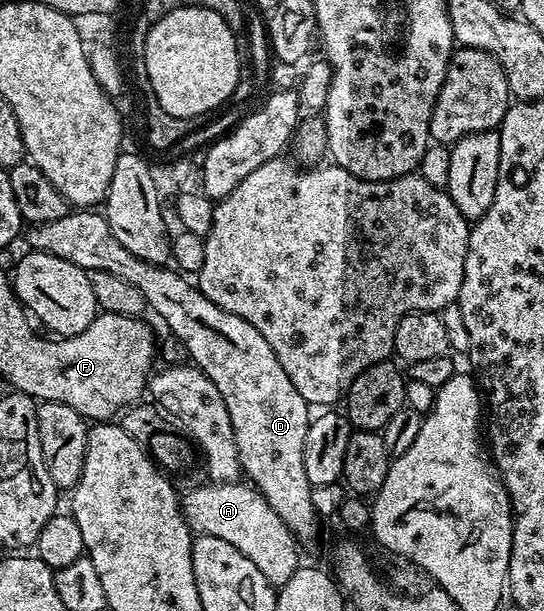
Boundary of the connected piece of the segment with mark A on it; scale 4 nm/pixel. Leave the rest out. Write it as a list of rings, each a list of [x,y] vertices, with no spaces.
[[[206,482],[185,495],[183,519],[188,527],[192,532],[221,537],[221,541],[229,541],[233,549],[245,553],[245,557],[249,557],[249,561],[253,561],[253,565],[257,565],[257,569],[265,573],[272,587],[276,589],[283,587],[285,581],[289,581],[289,577],[293,577],[293,573],[301,565],[300,540],[288,529],[285,521],[281,521],[281,517],[273,513],[263,494],[246,482]]]

